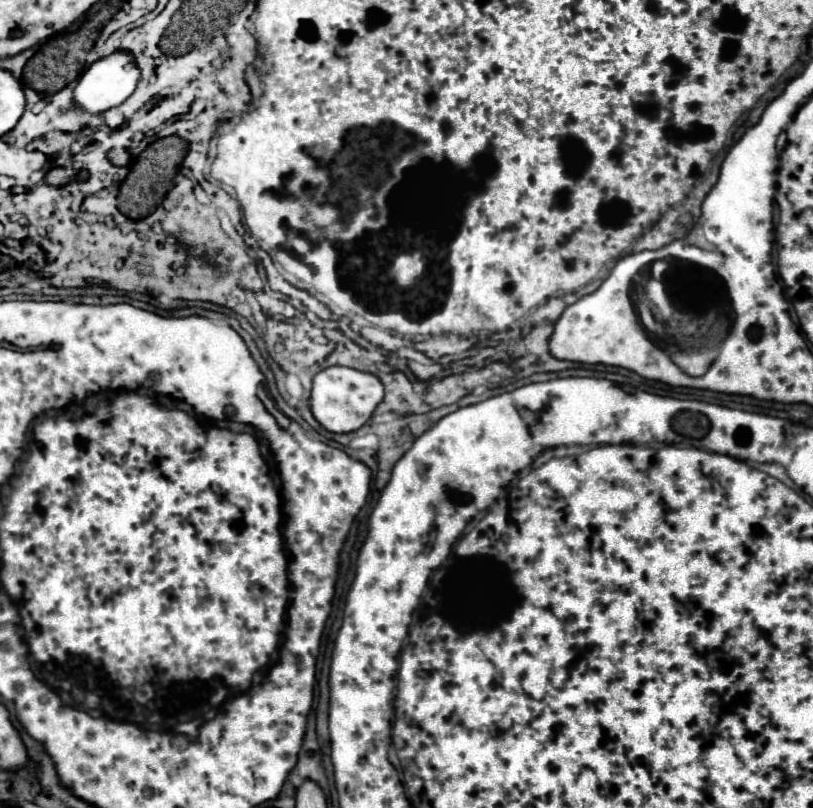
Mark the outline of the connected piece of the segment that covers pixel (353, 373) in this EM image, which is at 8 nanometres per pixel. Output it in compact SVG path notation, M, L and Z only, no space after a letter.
M332 366L314 376L312 386L312 414L330 432L354 432L372 416L384 398L384 384L378 376L346 366Z

